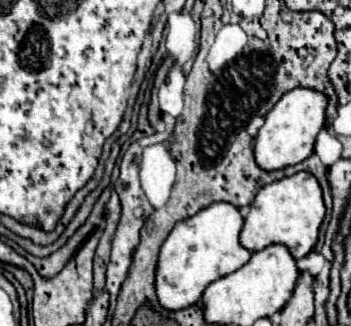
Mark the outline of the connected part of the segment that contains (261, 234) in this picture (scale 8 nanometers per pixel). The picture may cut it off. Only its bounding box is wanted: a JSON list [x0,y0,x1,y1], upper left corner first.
[240,172,326,258]

